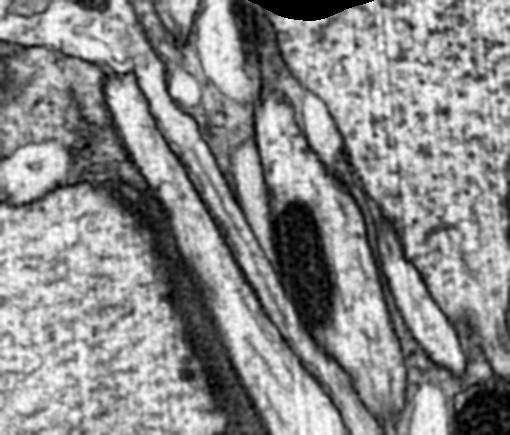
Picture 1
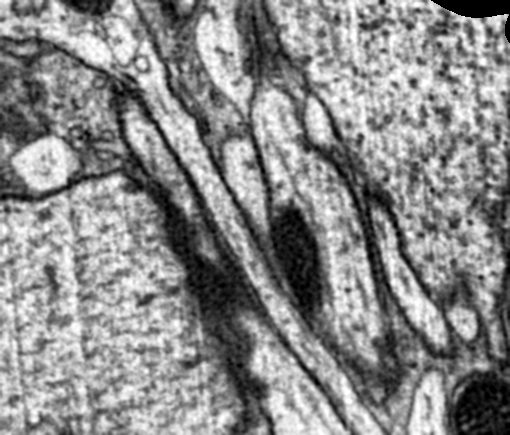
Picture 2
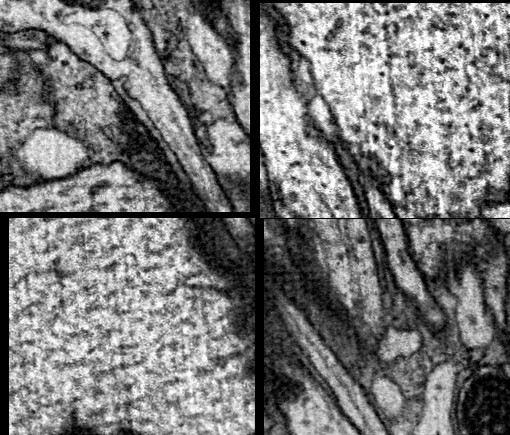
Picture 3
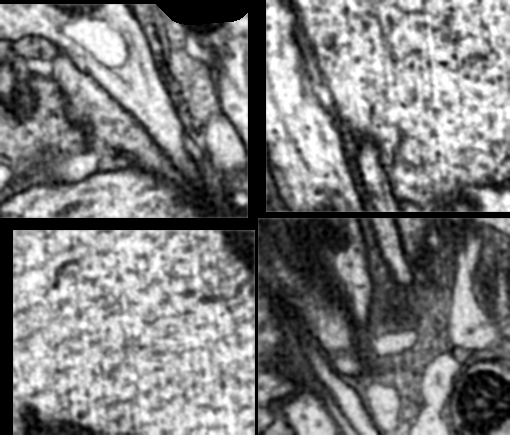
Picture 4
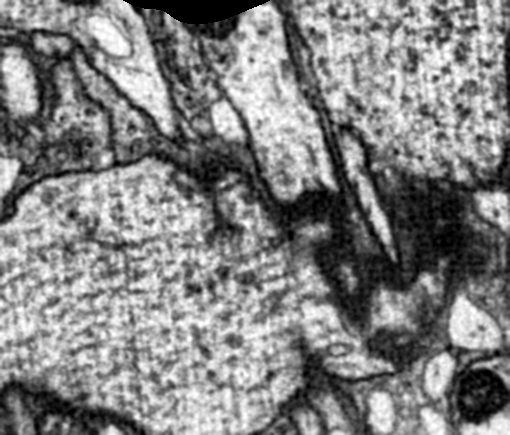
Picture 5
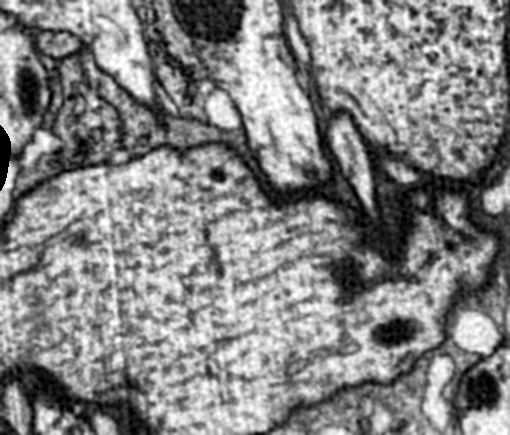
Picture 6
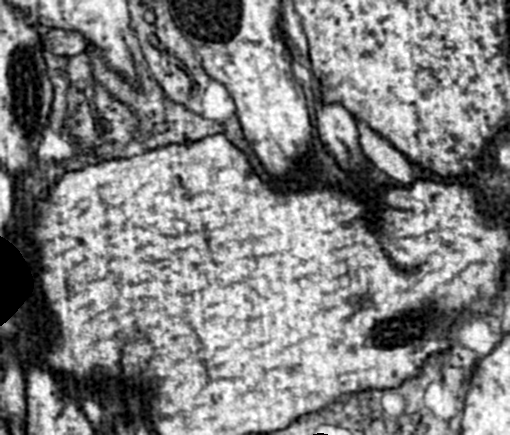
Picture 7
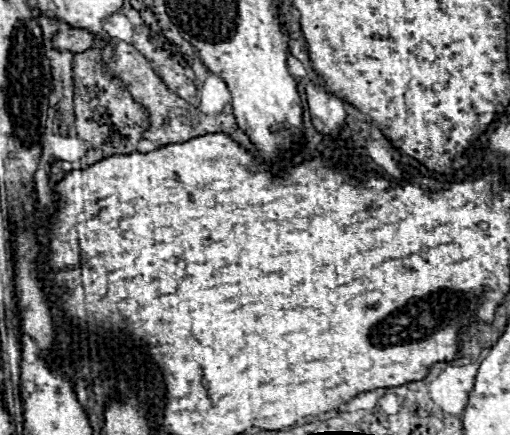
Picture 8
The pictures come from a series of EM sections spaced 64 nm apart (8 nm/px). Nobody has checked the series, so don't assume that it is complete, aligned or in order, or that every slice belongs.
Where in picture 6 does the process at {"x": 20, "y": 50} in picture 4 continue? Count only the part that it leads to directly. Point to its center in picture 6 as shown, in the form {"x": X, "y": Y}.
{"x": 55, "y": 45}

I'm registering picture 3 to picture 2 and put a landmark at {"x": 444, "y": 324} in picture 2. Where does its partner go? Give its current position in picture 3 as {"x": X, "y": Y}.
{"x": 452, "y": 325}

